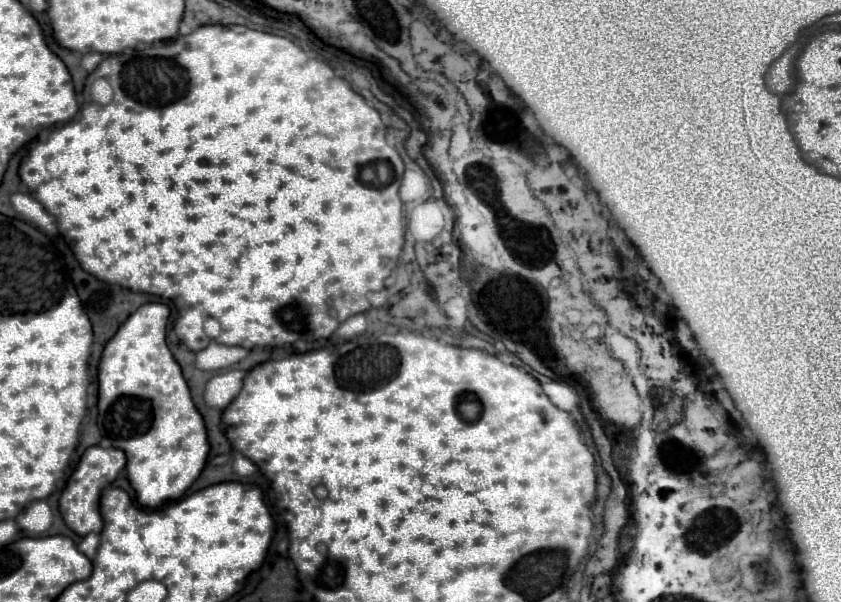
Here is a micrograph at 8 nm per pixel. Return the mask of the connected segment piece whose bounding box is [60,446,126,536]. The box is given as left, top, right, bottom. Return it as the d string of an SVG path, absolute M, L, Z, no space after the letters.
M92 446L82 454L76 470L72 472L64 492L60 496L60 512L62 512L62 518L70 530L74 530L80 536L86 536L88 532L98 534L102 530L102 518L98 512L98 498L100 498L102 488L108 486L120 474L124 464L126 464L126 456L118 448Z

